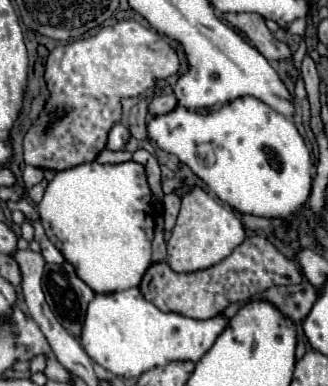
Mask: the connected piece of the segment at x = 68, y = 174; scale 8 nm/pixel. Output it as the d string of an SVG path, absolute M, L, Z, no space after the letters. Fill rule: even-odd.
M128 161L120 165L100 165L82 163L82 167L72 167L70 171L58 171L54 181L48 183L44 199L38 205L40 221L48 239L62 251L68 263L74 265L78 277L94 293L114 293L130 287L138 287L142 275L152 264L152 233L154 225L147 225L153 195L150 193L144 167Z

